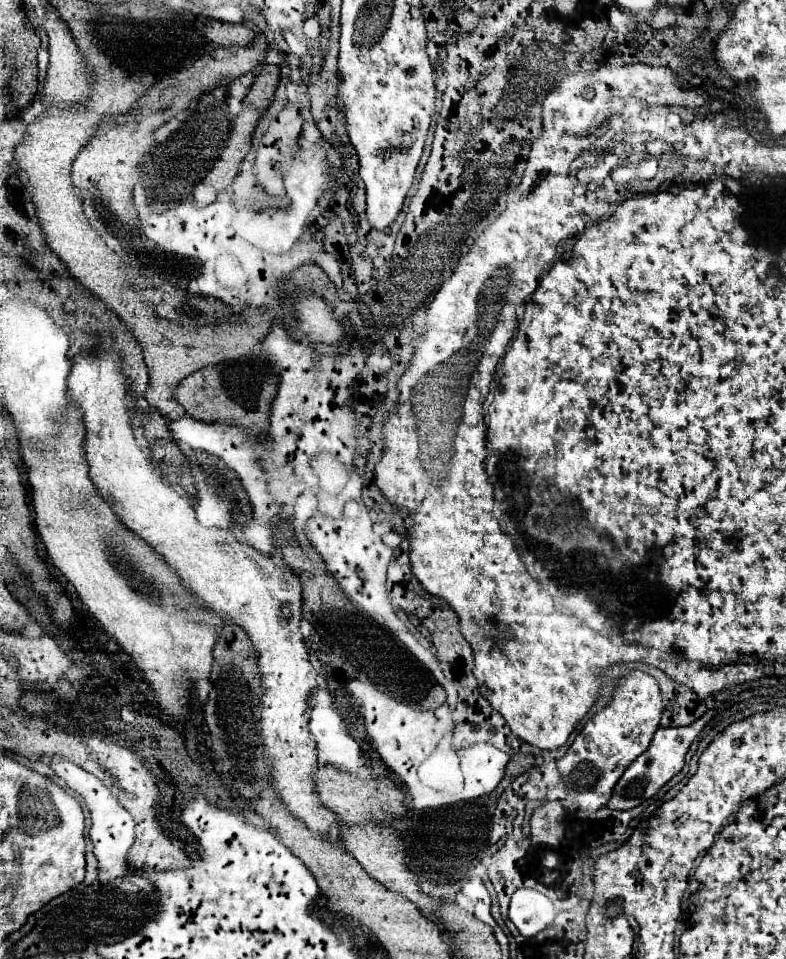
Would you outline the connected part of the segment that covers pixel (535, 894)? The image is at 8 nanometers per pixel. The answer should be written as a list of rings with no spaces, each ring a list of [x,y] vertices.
[[[521,888],[513,894],[509,906],[509,920],[517,926],[521,936],[533,938],[545,930],[555,918],[555,908],[551,900],[539,890]]]

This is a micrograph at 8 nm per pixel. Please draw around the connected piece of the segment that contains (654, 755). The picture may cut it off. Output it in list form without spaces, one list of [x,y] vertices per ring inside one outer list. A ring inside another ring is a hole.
[[[703,716],[701,720],[693,722],[691,726],[685,728],[659,728],[649,744],[649,748],[639,756],[637,762],[633,762],[625,772],[623,778],[619,778],[619,782],[615,784],[615,790],[607,802],[607,808],[611,810],[631,810],[635,806],[639,806],[643,800],[655,796],[659,792],[659,788],[663,784],[667,784],[675,774],[679,774],[679,770],[685,764],[685,754],[691,746],[691,742],[695,740],[695,736],[703,730],[707,718]]]

